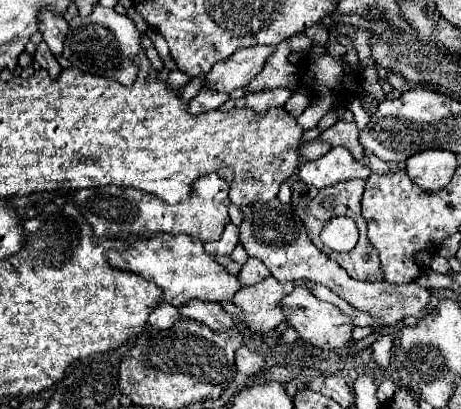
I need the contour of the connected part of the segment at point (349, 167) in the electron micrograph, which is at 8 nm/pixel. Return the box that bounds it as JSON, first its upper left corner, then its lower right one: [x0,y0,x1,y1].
[299,146,371,188]

